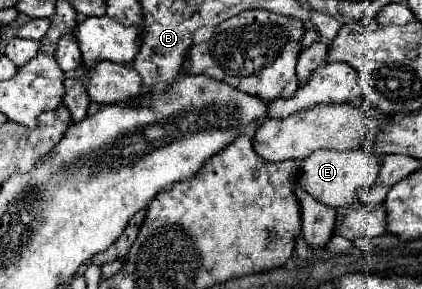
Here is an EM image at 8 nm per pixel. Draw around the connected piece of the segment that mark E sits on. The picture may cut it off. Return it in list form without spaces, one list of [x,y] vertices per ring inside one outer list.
[[[363,148],[347,150],[347,152],[335,152],[335,150],[317,150],[307,160],[301,162],[299,170],[299,186],[307,190],[315,200],[327,204],[327,206],[349,206],[355,200],[355,190],[375,182],[379,176],[379,158],[375,154],[367,154]]]

